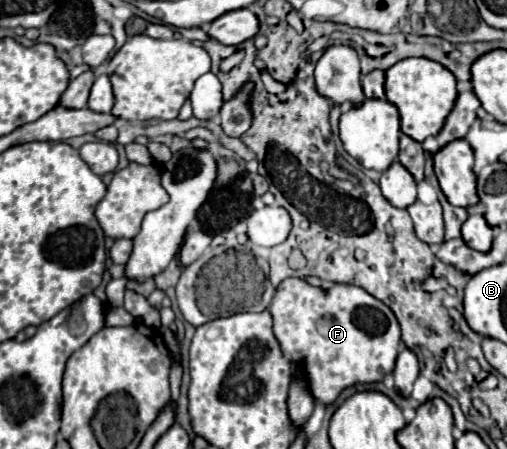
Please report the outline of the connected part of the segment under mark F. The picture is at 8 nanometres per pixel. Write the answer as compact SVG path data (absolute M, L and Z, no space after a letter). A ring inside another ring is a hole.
M288 278L278 286L270 314L274 318L274 334L284 354L294 364L304 366L304 374L308 374L308 382L312 382L312 394L316 394L316 400L324 404L332 404L338 398L338 394L352 384L380 382L384 380L386 368L388 372L394 370L401 341L400 324L394 312L384 302L368 294L364 288L348 284L332 284L326 290L322 290L310 286L306 280Z

